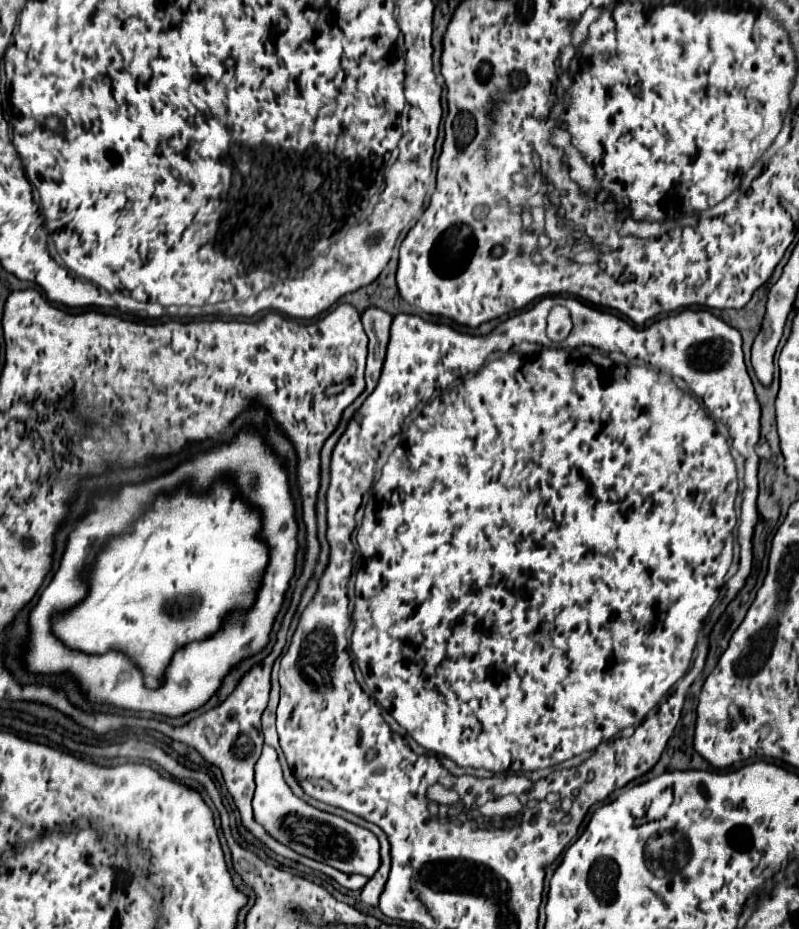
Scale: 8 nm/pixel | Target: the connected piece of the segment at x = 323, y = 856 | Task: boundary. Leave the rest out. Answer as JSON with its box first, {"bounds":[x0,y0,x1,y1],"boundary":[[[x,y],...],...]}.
{"bounds":[254,745,380,877],"boundary":[[[264,745],[260,759],[256,761],[256,793],[254,793],[254,817],[266,827],[266,831],[294,849],[300,855],[326,863],[342,873],[360,873],[372,877],[380,867],[380,843],[376,835],[364,827],[358,827],[338,815],[324,813],[310,807],[292,793],[282,777],[282,767],[274,747]]]}

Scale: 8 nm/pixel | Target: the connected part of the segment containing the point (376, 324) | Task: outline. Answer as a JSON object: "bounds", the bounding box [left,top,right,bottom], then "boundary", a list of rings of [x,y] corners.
{"bounds":[350,307,392,407],"boundary":[[[368,307],[362,313],[362,323],[364,323],[364,331],[370,339],[368,365],[366,365],[366,389],[350,407],[360,407],[360,403],[374,391],[374,387],[378,383],[382,365],[384,365],[384,359],[386,359],[386,347],[388,347],[388,339],[390,339],[392,315],[378,309],[378,307]]]}

